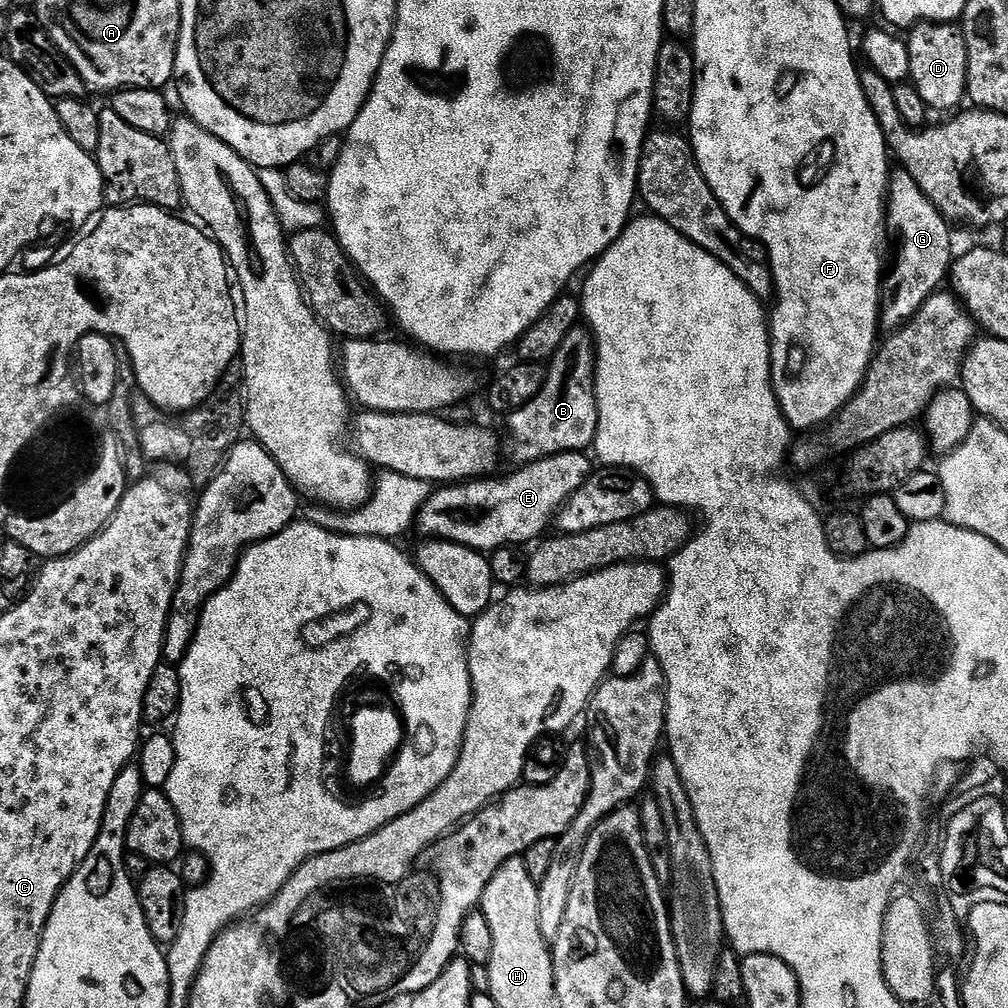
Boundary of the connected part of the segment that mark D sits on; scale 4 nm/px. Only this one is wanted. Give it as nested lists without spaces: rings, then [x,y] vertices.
[[[921,22],[907,33],[906,43],[910,83],[922,94],[922,102],[940,112],[959,109],[959,104],[965,103],[968,90],[968,55],[963,31],[952,22]]]

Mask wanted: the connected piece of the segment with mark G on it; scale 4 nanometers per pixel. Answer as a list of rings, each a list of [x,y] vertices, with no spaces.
[[[897,167],[891,173],[888,182],[888,203],[886,205],[886,228],[890,233],[890,244],[896,247],[896,261],[891,261],[890,271],[882,284],[882,295],[880,298],[880,323],[885,329],[895,330],[907,324],[908,319],[926,303],[930,297],[941,291],[940,284],[949,279],[954,263],[954,253],[952,254],[952,232],[949,221],[944,219],[944,215],[933,206],[930,198],[914,182],[911,174],[905,168]]]

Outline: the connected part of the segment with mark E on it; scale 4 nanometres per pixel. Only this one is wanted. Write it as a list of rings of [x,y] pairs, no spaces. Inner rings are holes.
[[[559,452],[556,456],[547,456],[544,460],[535,460],[533,464],[517,467],[515,469],[517,472],[512,472],[509,476],[502,477],[501,480],[476,478],[471,482],[457,482],[451,486],[441,487],[439,490],[433,491],[429,495],[428,501],[422,506],[418,517],[418,529],[420,528],[421,537],[465,544],[467,548],[474,548],[485,554],[507,544],[527,545],[527,540],[535,541],[547,533],[544,531],[547,530],[548,524],[550,528],[560,507],[592,475],[594,465],[586,457],[584,452]]]

